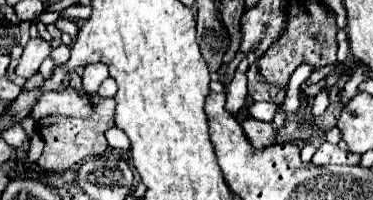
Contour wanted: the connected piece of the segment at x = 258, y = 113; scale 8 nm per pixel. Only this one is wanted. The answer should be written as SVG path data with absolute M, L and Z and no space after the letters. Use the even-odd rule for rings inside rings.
M260 101L260 103L250 103L246 107L246 113L258 121L272 121L274 113L276 113L276 105L274 103L266 103L266 101Z

